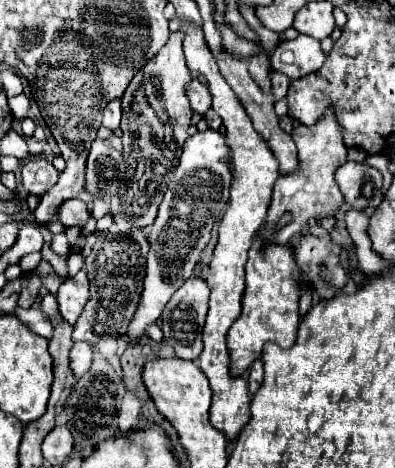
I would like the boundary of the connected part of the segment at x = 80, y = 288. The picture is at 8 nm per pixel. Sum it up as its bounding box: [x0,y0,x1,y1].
[56,271,90,325]

